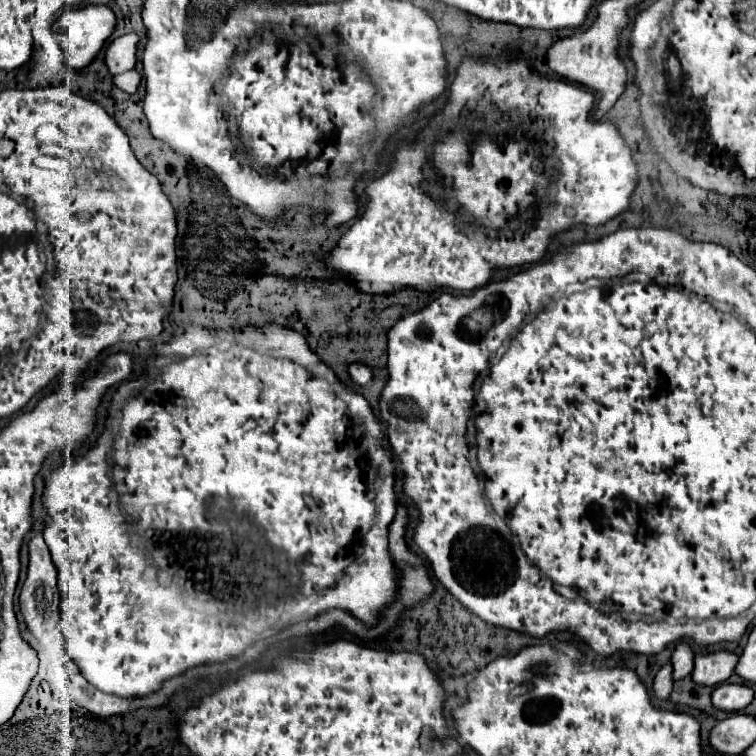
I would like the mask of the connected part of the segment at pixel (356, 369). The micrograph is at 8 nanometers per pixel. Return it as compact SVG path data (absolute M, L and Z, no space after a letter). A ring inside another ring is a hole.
M351 364L349 366L349 374L351 374L353 382L359 384L359 386L365 386L373 378L373 372L365 364Z

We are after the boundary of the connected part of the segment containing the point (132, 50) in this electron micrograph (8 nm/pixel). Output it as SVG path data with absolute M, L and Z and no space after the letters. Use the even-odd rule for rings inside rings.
M135 32L125 34L121 38L115 38L109 48L107 48L107 66L109 72L121 74L121 72L129 72L135 68L137 64L137 44L139 44L139 36Z

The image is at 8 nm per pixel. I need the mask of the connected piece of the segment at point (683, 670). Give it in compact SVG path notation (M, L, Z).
M679 642L675 646L673 656L671 656L671 664L673 664L673 678L675 680L681 680L693 672L693 650L687 642Z

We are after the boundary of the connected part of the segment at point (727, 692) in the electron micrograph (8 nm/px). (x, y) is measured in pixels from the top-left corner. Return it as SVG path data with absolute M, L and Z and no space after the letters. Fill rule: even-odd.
M721 684L713 692L713 706L721 710L743 710L753 700L753 690L745 684Z

